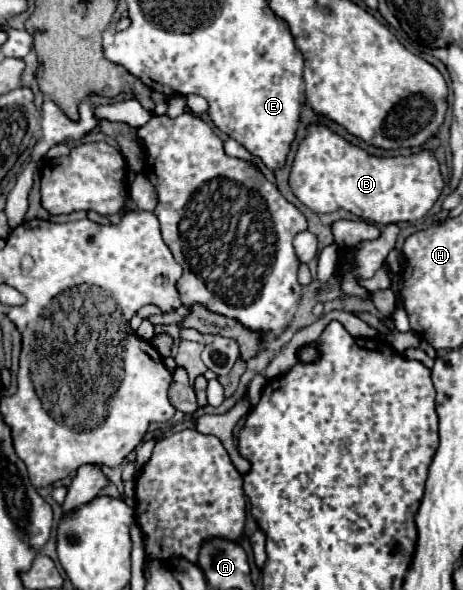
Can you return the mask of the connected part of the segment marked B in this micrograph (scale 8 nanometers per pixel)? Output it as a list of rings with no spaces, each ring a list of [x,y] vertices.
[[[309,124],[307,136],[299,142],[295,160],[291,164],[289,174],[289,186],[293,194],[315,214],[327,214],[335,212],[339,208],[349,210],[357,218],[363,218],[367,222],[373,222],[377,226],[397,224],[397,222],[413,222],[423,218],[433,204],[437,202],[441,190],[443,190],[443,176],[439,170],[439,162],[435,158],[433,150],[421,150],[419,154],[411,156],[387,156],[379,158],[373,154],[367,154],[363,148],[357,148],[349,144],[345,138],[341,138],[337,132],[329,130],[325,124]]]

